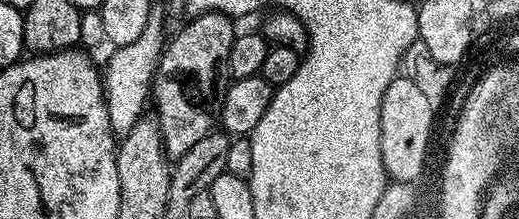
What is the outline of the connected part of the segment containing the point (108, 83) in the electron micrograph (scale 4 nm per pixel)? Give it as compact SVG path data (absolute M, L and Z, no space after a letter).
M157 18L147 20L145 28L138 37L128 46L123 48L114 48L111 51L110 61L107 62L106 68L104 64L104 87L106 90L106 105L108 106L108 122L110 130L115 137L121 138L128 134L128 130L132 130L132 126L136 126L136 122L142 119L144 109L148 104L148 93L152 88L154 79L154 69L157 65L158 58L164 49L164 36L162 40L162 24Z

